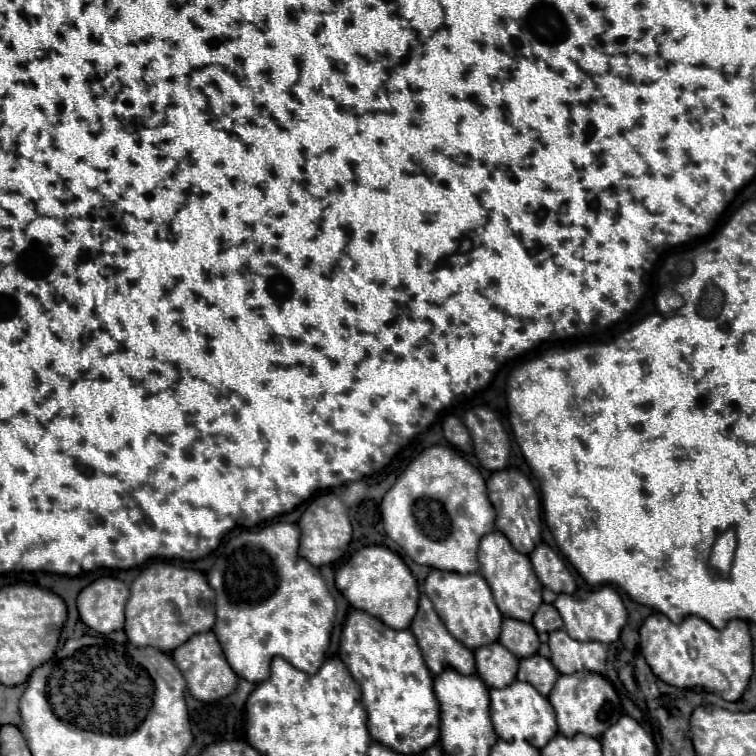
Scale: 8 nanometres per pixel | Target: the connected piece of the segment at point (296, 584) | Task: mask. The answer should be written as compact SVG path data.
M275 522L259 530L243 530L225 544L223 554L217 558L213 570L207 574L209 584L217 594L215 602L217 622L213 626L213 632L215 636L219 636L219 642L223 644L223 652L231 668L235 668L235 672L249 682L257 684L267 680L269 664L275 656L285 658L295 668L307 674L315 674L325 660L335 620L335 600L327 590L321 572L315 566L307 564L307 560L299 560L297 548L299 548L297 524Z

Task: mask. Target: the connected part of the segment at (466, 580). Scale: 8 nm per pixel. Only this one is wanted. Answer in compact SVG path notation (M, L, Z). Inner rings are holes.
M431 570L425 580L425 594L433 602L437 614L445 622L447 630L467 648L475 650L479 644L491 644L491 640L499 638L503 614L499 612L491 588L483 580L481 574L457 574L447 570Z

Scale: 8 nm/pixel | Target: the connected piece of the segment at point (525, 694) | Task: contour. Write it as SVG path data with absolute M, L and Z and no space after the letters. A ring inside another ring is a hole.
M515 680L507 688L491 688L489 694L491 694L491 718L499 738L503 740L523 738L535 748L543 748L543 744L547 744L547 740L551 740L557 734L555 710L551 708L549 700L543 694L539 694L531 684Z

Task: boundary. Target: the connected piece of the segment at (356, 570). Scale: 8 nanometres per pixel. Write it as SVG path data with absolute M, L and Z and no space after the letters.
M365 546L357 550L349 558L349 562L343 568L339 568L335 584L353 608L383 620L383 624L387 624L389 628L395 630L409 628L417 612L417 600L419 600L417 580L411 574L409 566L403 562L403 558L397 552L389 550L387 546Z

